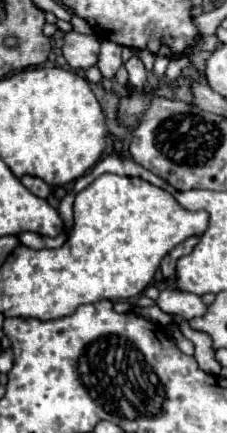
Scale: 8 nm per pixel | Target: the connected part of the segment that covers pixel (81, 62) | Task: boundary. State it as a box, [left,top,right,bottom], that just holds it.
[62,30,100,70]

